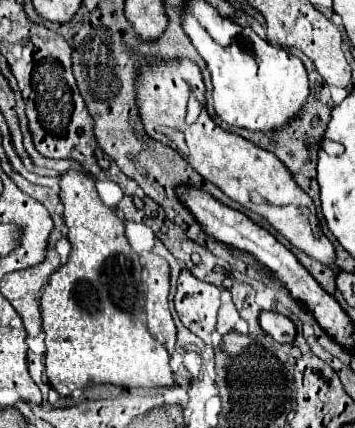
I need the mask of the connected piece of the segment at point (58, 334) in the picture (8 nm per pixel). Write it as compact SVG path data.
M68 170L60 176L60 200L64 206L64 224L68 226L66 238L72 244L72 252L68 262L50 276L50 284L43 289L40 298L42 328L46 332L46 378L50 386L60 396L68 396L76 388L90 384L116 384L124 388L174 386L166 348L156 342L146 324L138 318L140 308L136 308L136 300L144 296L140 288L140 258L128 244L122 218L100 200L94 180L78 170Z

